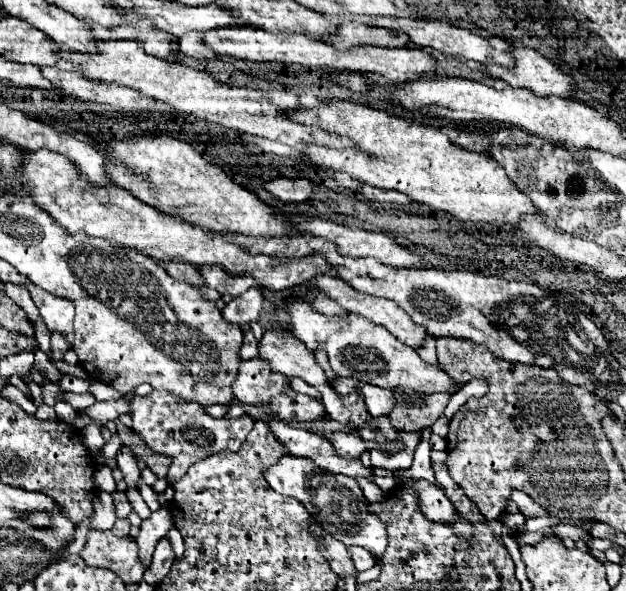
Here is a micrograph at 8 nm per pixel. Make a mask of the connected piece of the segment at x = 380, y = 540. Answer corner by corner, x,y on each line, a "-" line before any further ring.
282,457
282,461
278,461
278,465
272,465
270,469
264,471
266,473
266,481
268,485
280,493
280,495
288,495
294,499
300,499
306,509
310,509
314,521
328,531
334,539
342,541
344,545
360,545
364,549
368,549
370,553
376,555
376,559
382,559
382,553
388,547
388,535
384,531
374,531
374,529
360,529
360,523
356,523
356,513
358,513
358,503
364,501
362,489
360,485
344,475
334,475
328,473
326,469
318,469
318,465
314,465
312,461
302,461
302,457

